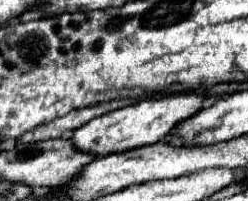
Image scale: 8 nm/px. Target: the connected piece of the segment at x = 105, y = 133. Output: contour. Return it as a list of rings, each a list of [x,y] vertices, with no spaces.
[[[172,94],[164,98],[154,98],[154,100],[140,100],[136,104],[124,106],[120,110],[102,114],[98,118],[92,118],[84,126],[76,128],[72,134],[72,144],[84,152],[92,154],[94,158],[102,158],[108,154],[120,154],[124,150],[140,148],[146,144],[156,144],[160,142],[182,118],[190,118],[194,112],[202,108],[204,96],[200,94]]]

